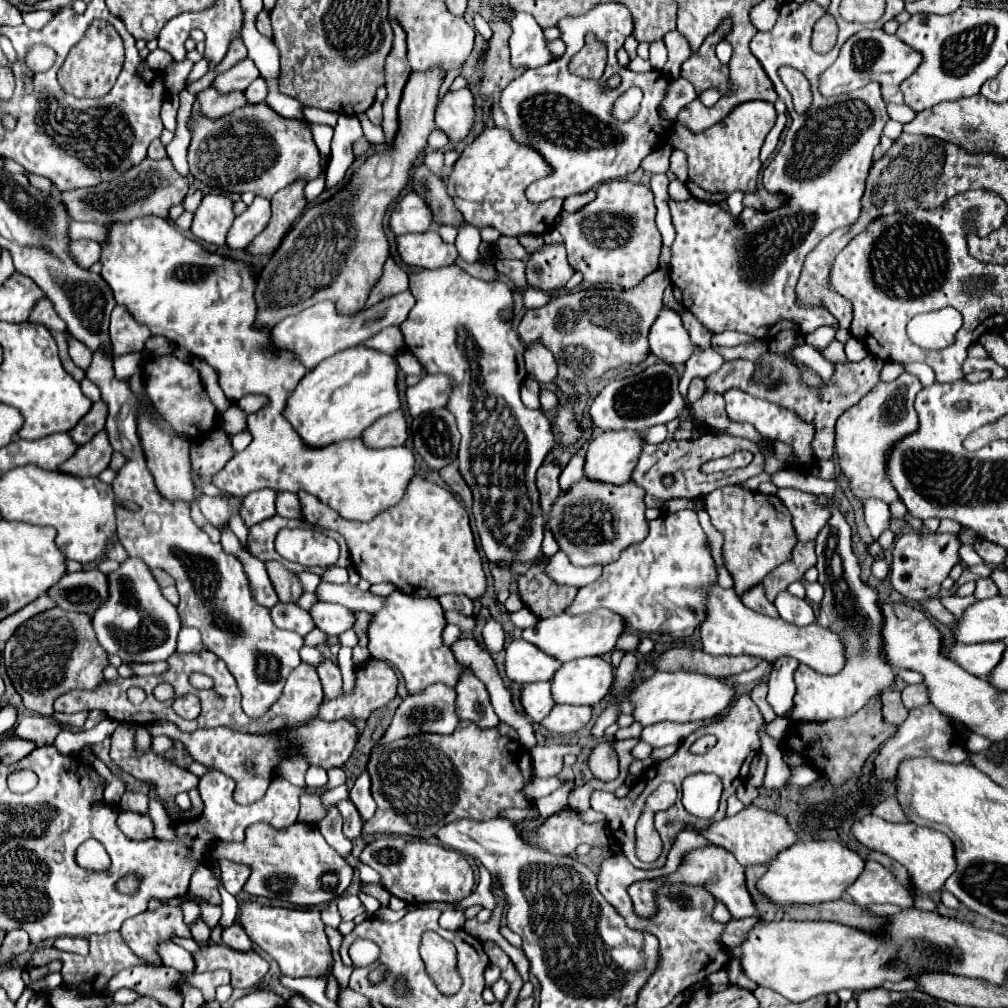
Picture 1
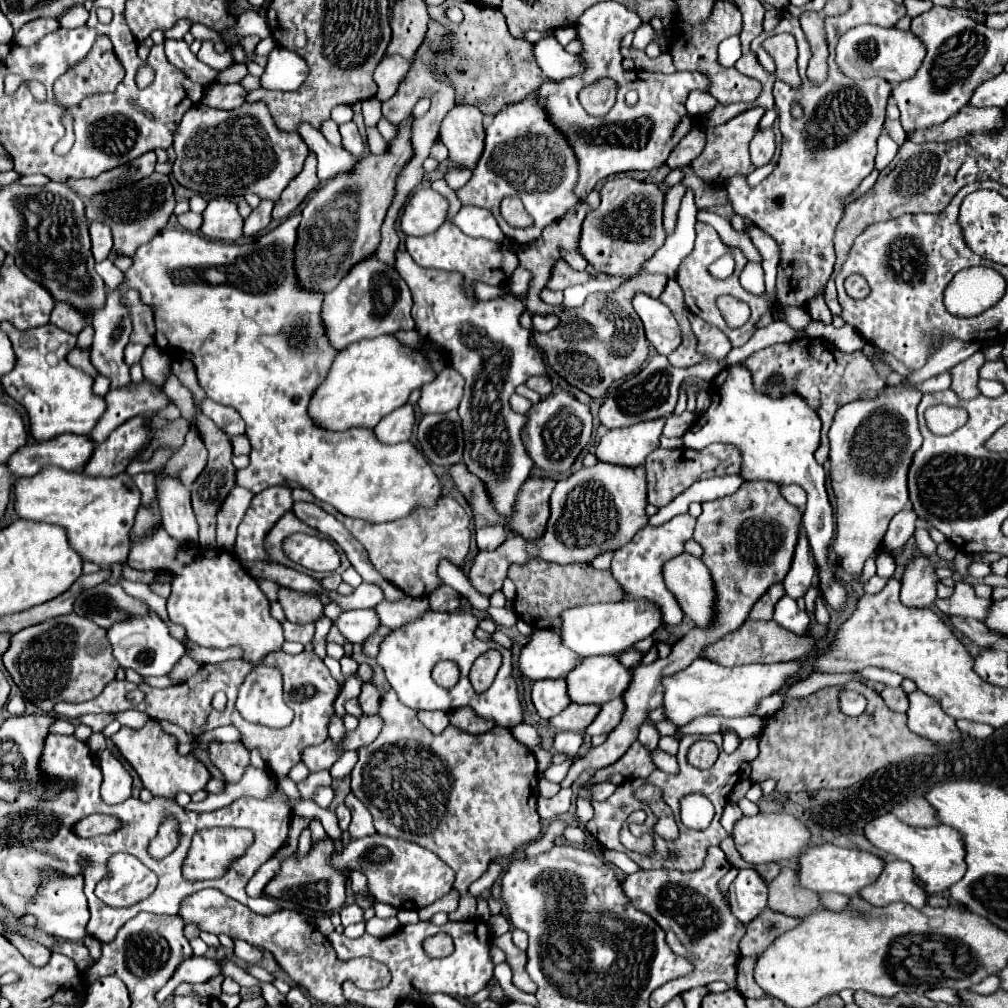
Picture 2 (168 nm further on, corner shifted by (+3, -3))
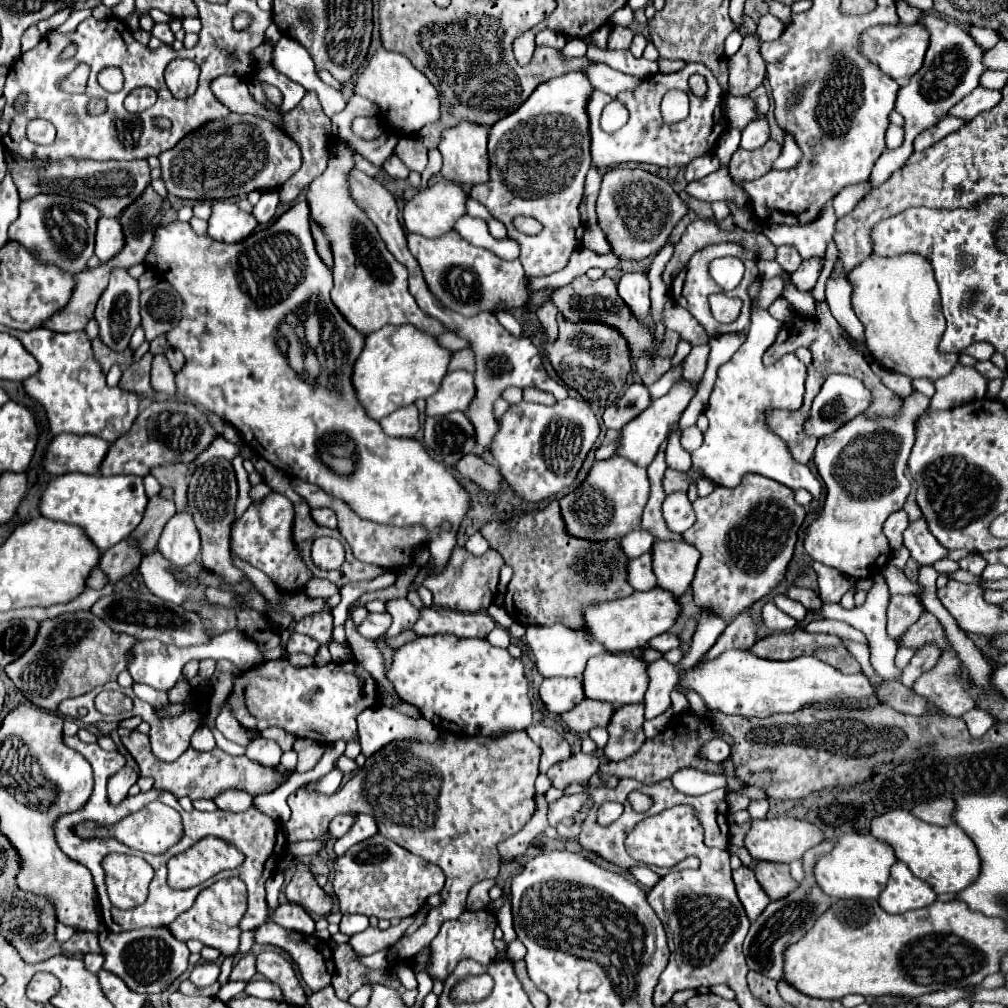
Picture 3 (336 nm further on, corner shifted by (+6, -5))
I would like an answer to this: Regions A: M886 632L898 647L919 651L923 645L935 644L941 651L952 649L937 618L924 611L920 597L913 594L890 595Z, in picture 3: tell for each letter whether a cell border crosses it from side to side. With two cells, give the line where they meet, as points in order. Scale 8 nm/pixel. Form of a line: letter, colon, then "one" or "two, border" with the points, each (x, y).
A: two, border (924, 612), (902, 634), (896, 643)

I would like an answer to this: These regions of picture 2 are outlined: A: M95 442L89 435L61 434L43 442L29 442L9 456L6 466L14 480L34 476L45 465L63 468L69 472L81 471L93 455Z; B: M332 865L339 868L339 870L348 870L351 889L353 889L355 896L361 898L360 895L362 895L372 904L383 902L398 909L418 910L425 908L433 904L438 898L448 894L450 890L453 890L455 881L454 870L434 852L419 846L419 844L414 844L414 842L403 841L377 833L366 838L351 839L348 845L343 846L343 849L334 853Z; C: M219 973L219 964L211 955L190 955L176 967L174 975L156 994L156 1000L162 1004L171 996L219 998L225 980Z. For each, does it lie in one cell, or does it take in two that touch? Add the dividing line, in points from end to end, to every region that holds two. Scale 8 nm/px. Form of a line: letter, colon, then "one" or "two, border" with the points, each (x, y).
A: one
B: two, border (348, 870), (359, 869), (363, 873), (368, 893), (372, 897), (371, 901)
C: two, border (218, 975), (216, 974), (201, 982), (181, 983), (173, 990), (172, 995)

